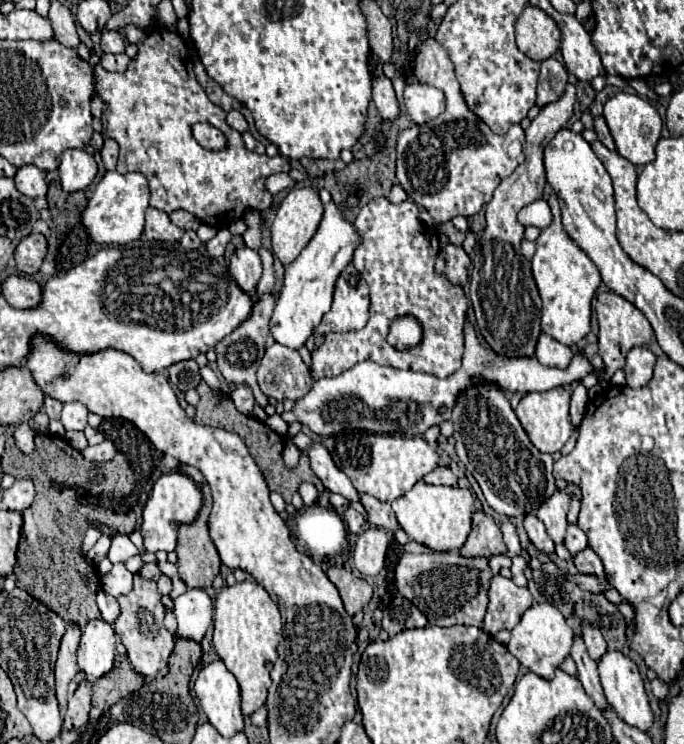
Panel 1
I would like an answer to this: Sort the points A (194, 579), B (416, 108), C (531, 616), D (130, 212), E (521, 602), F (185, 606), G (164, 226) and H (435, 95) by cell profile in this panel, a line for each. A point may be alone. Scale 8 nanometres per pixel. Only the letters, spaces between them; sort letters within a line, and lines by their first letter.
A
B H
C
D
E
F
G

